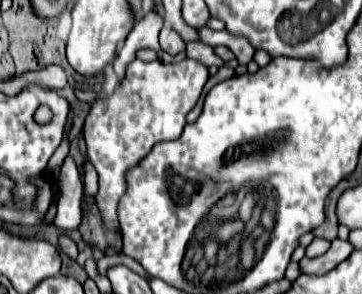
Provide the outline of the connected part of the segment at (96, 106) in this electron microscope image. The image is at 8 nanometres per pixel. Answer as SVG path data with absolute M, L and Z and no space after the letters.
M135 59L129 63L125 79L117 85L115 93L93 103L85 119L83 137L87 145L87 159L99 173L97 207L109 229L119 225L117 203L125 193L125 171L137 165L155 143L177 139L181 135L185 117L197 103L207 77L207 67L193 59L183 59L175 65L161 61L145 63Z

